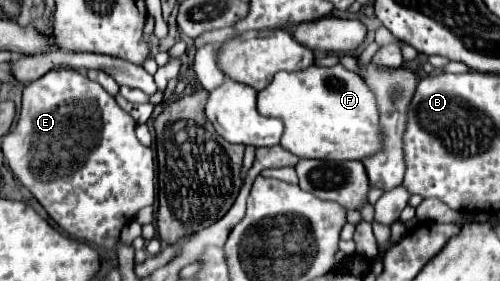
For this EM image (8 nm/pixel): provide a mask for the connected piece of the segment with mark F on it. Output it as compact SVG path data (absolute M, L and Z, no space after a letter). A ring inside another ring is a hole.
M335 64L331 68L317 68L309 66L297 72L277 72L267 88L257 94L257 110L263 116L273 116L283 120L285 130L279 140L279 146L287 152L295 154L299 159L319 159L332 162L339 160L363 160L363 156L371 156L379 150L381 136L379 136L379 112L375 108L375 96L363 80Z

